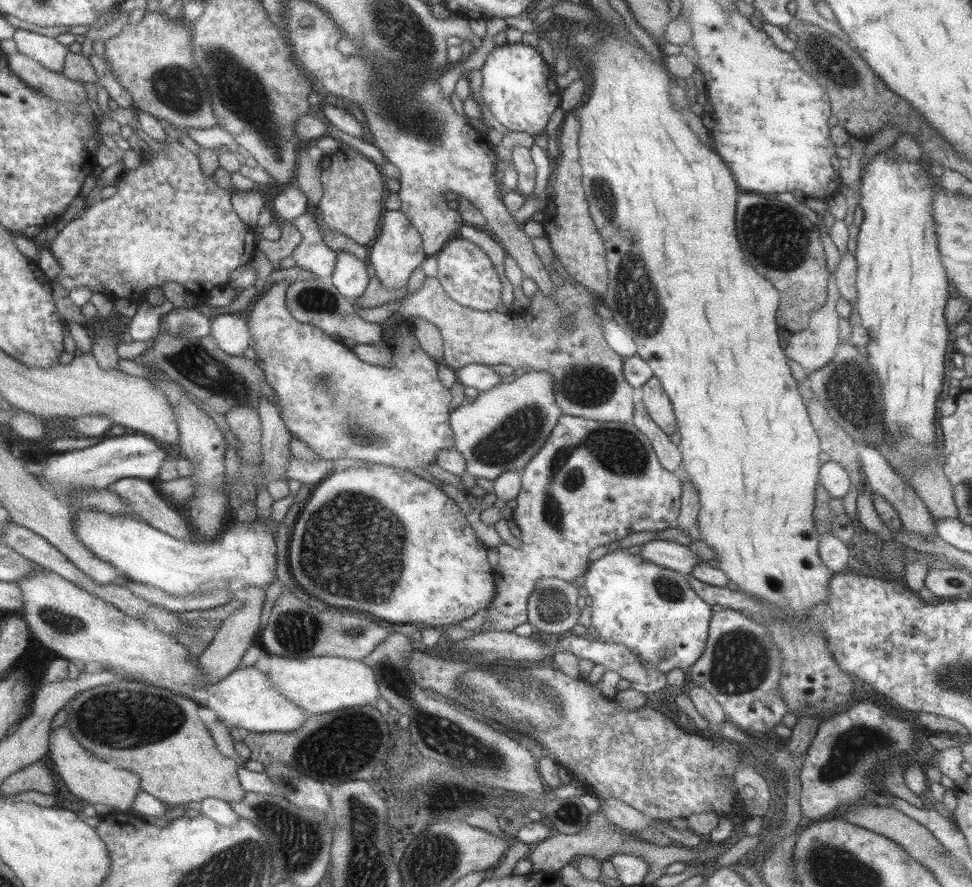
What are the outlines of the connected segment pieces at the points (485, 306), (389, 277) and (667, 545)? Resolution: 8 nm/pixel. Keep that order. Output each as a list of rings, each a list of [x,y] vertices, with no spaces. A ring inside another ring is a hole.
[[[457,236],[447,242],[436,254],[437,279],[441,282],[447,295],[460,306],[477,311],[494,311],[502,300],[502,280],[488,254],[478,244]]]
[[[388,210],[384,214],[380,236],[375,245],[369,248],[368,265],[374,266],[376,277],[388,290],[402,288],[407,285],[410,274],[422,265],[422,260],[427,257],[420,233],[410,224],[408,218],[401,210]]]
[[[654,539],[644,544],[639,555],[646,562],[654,562],[662,568],[670,568],[682,575],[690,575],[696,565],[701,564],[696,552],[685,544],[671,540]]]

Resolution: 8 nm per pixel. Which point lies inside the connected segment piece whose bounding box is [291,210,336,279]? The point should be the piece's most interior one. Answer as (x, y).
(311, 254)

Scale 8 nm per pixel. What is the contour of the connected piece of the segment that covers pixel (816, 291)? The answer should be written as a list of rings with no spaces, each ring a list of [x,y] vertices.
[[[740,190],[737,196],[736,227],[739,243],[750,264],[754,266],[764,278],[780,291],[781,301],[777,321],[780,327],[791,333],[797,333],[808,328],[811,315],[813,315],[828,298],[826,285],[828,284],[828,264],[826,252],[822,245],[819,229],[804,214],[797,212],[793,206],[778,200],[774,193],[753,193]]]

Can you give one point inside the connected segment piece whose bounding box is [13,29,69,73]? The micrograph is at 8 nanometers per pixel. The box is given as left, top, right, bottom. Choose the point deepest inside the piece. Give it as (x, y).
(47, 50)

